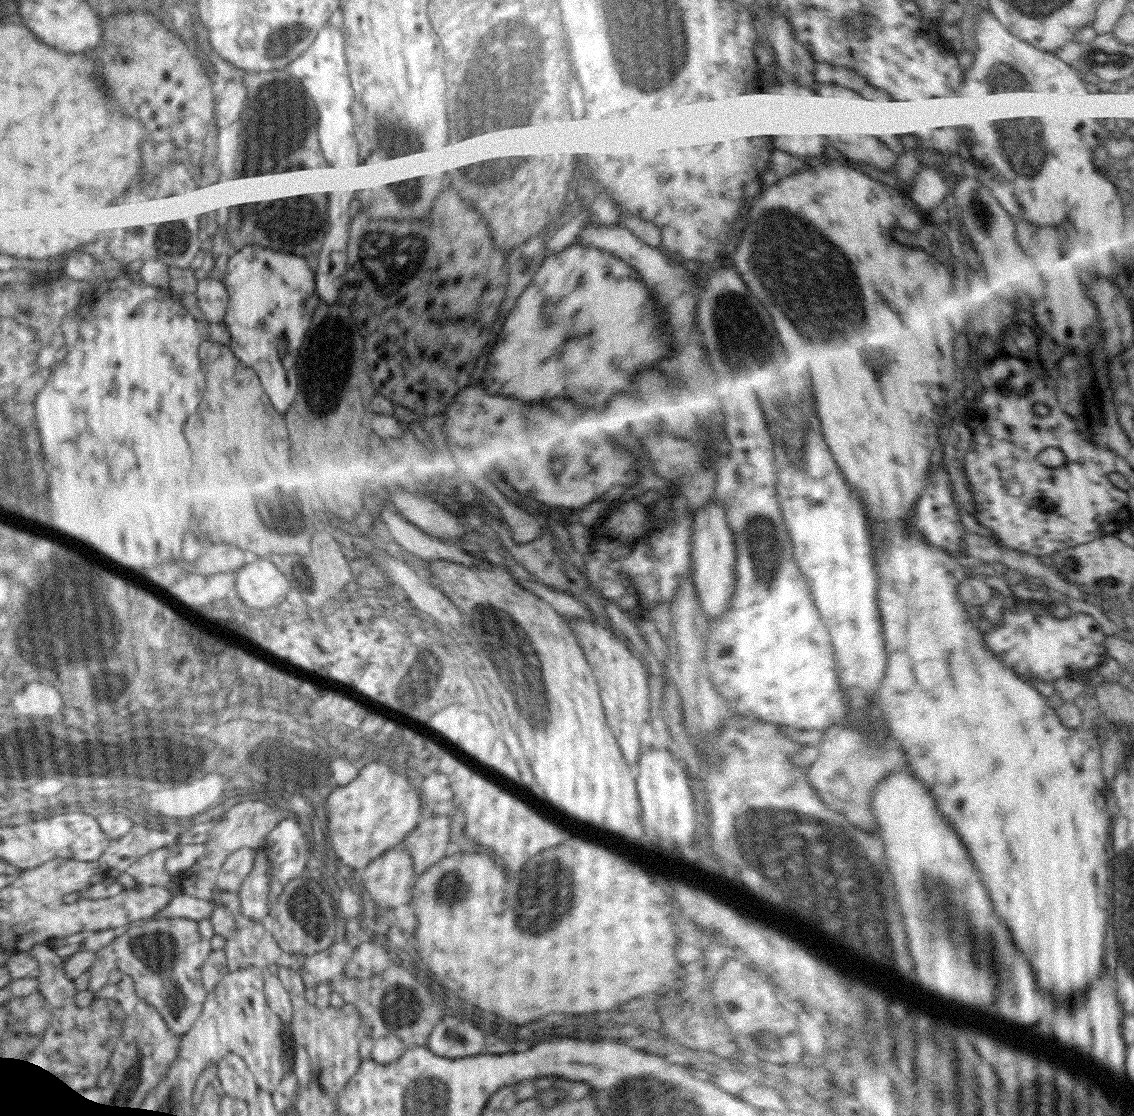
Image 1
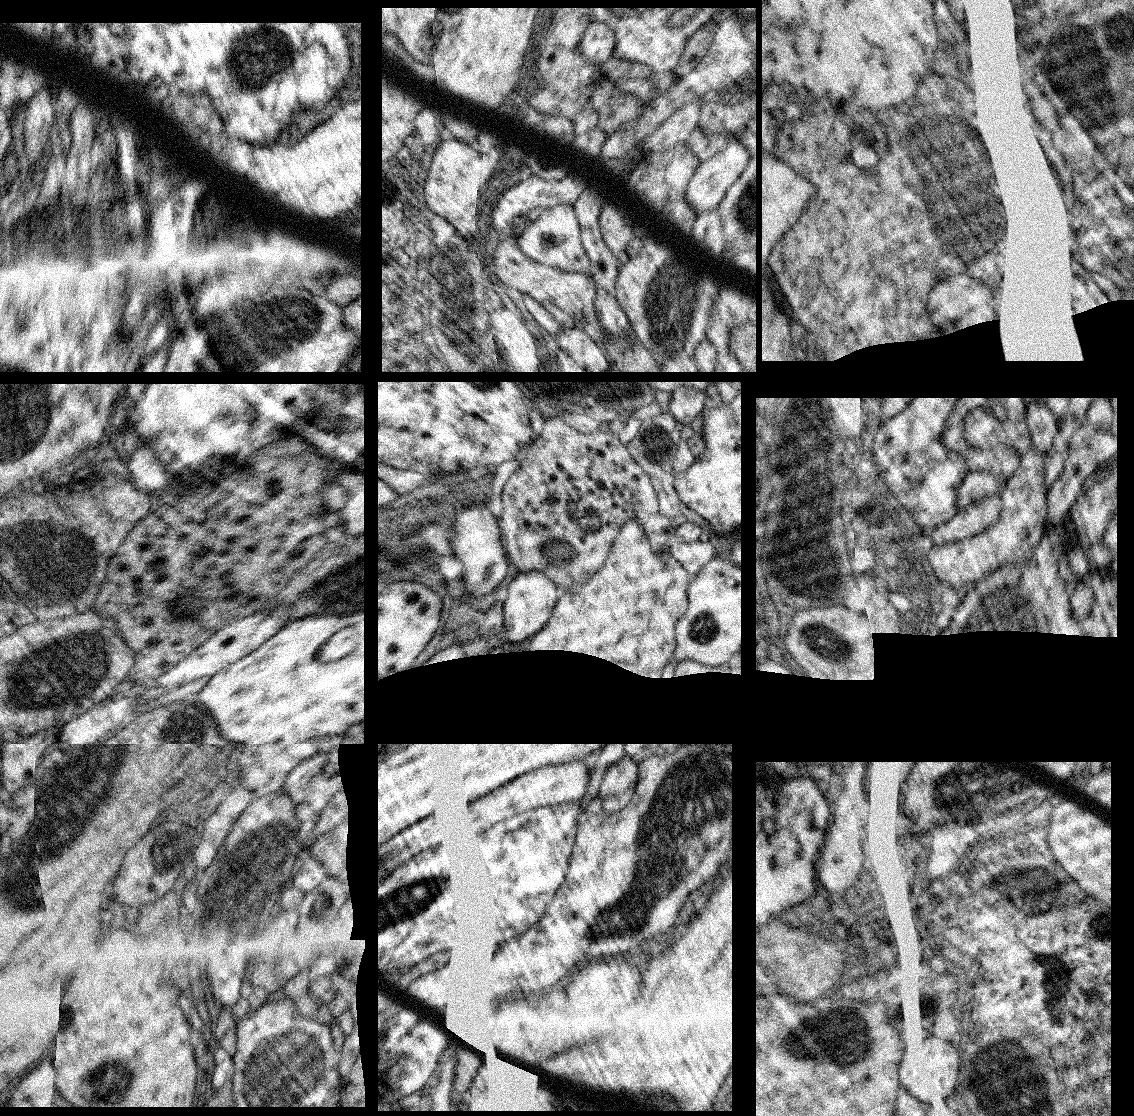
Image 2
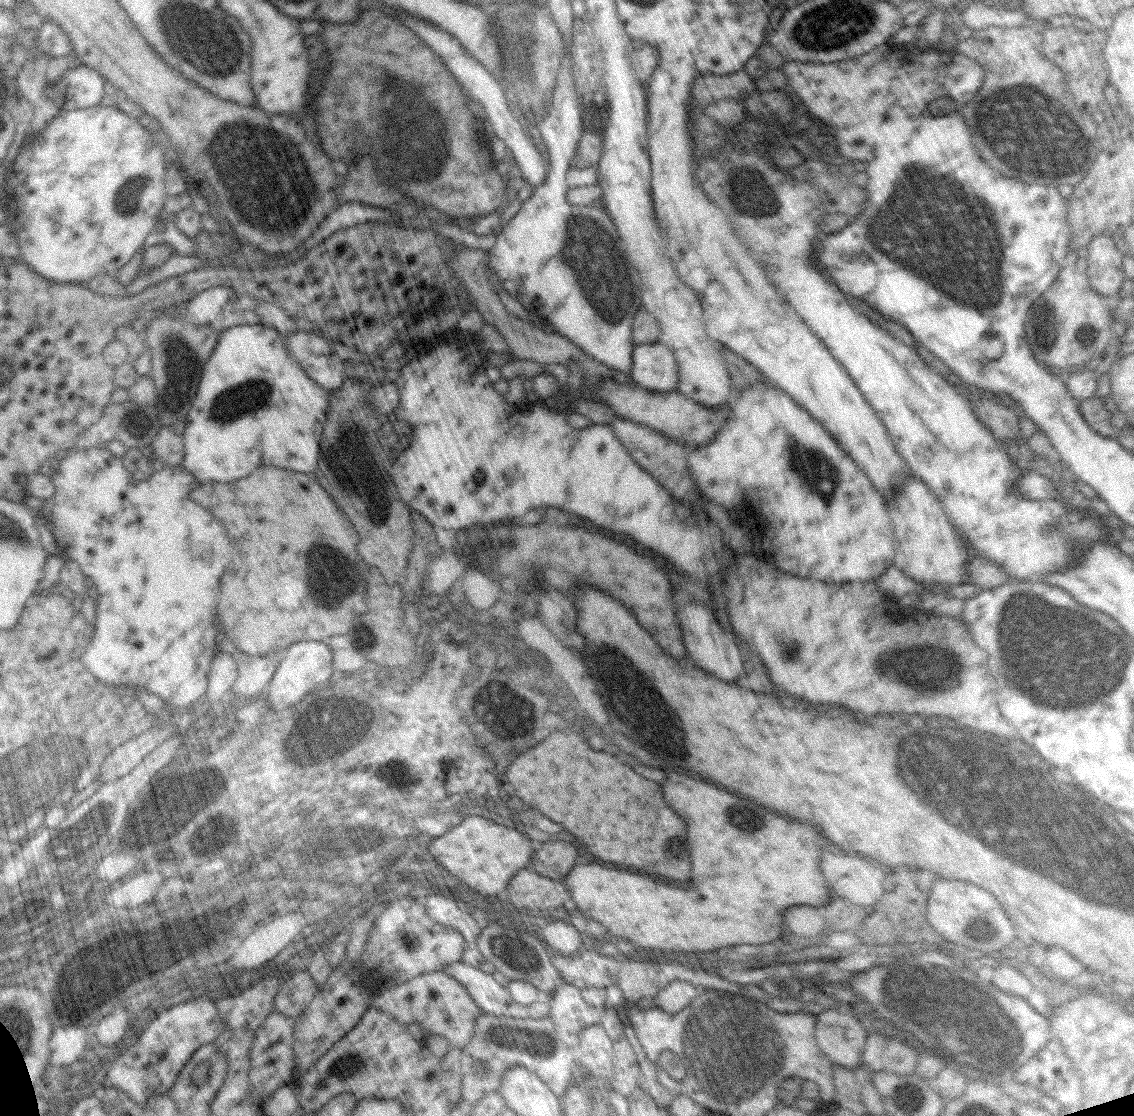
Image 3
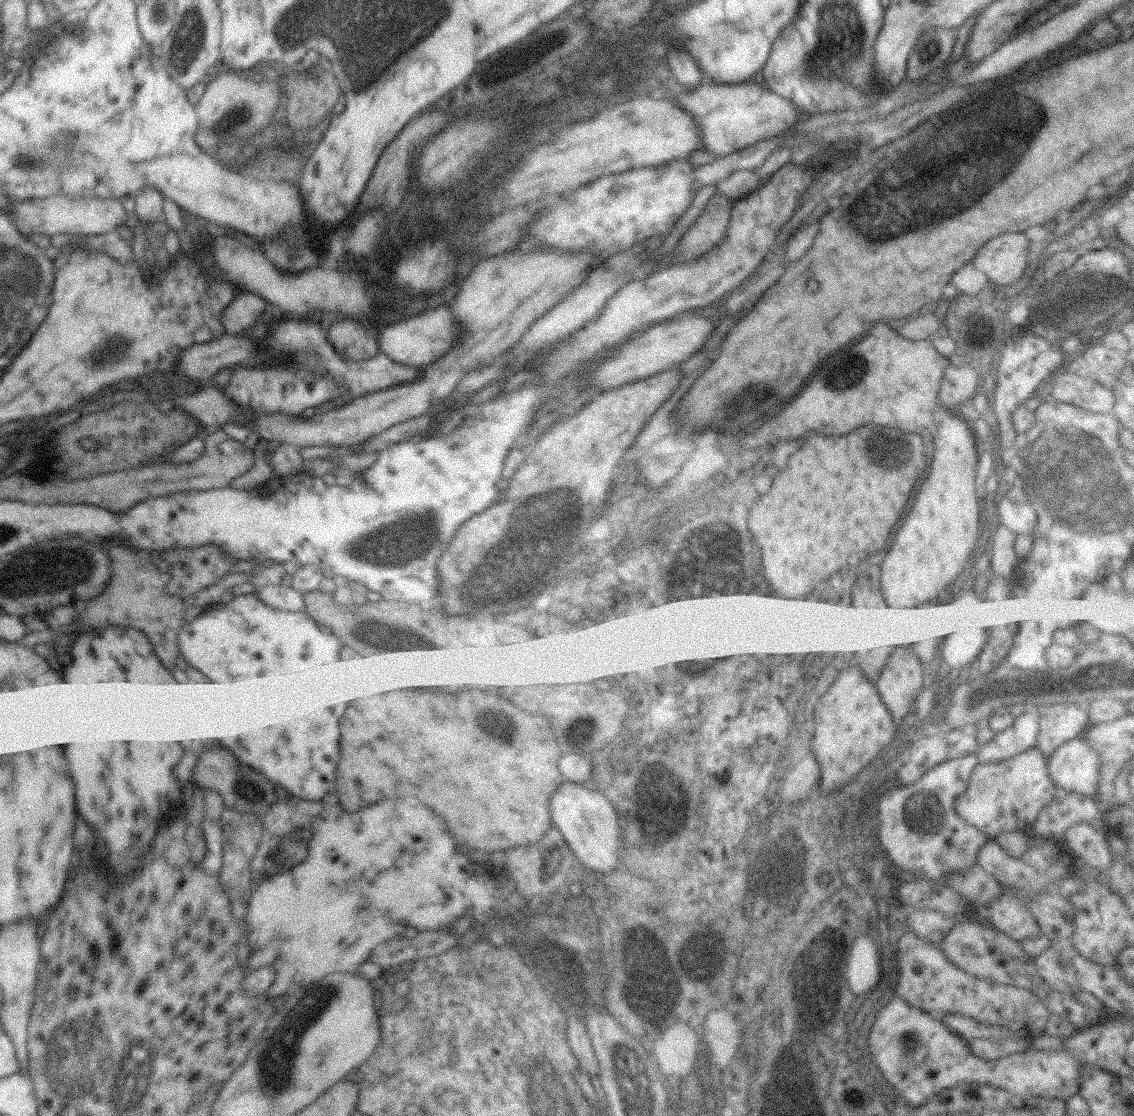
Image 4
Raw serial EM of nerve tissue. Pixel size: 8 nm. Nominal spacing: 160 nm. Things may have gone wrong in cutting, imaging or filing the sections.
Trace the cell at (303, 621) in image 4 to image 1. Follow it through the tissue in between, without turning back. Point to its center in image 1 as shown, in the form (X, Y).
(261, 295)

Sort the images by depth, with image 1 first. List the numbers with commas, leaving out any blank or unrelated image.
1, 2, 3, 4

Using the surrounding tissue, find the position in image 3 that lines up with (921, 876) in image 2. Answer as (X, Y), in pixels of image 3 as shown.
(487, 602)

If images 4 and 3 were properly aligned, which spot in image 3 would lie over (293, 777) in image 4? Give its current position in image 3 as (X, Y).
(192, 441)

